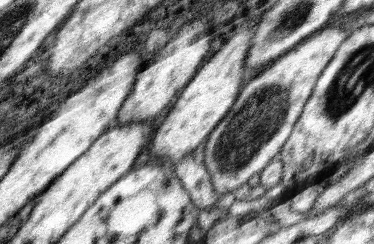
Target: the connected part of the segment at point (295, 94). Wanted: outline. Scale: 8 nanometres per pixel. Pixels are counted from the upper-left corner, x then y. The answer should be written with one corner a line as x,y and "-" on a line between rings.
326,27
313,38
282,55
252,78
241,97
209,135
203,163
218,197
244,186
250,177
261,173
278,156
292,135
318,76
350,35
344,27

